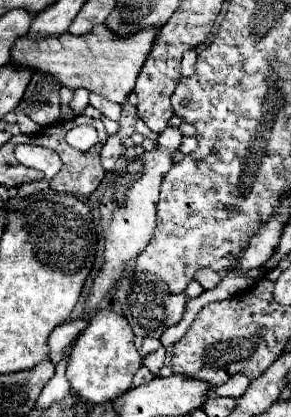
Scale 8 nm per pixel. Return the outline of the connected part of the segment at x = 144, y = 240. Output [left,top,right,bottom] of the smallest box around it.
[86,127,182,313]

